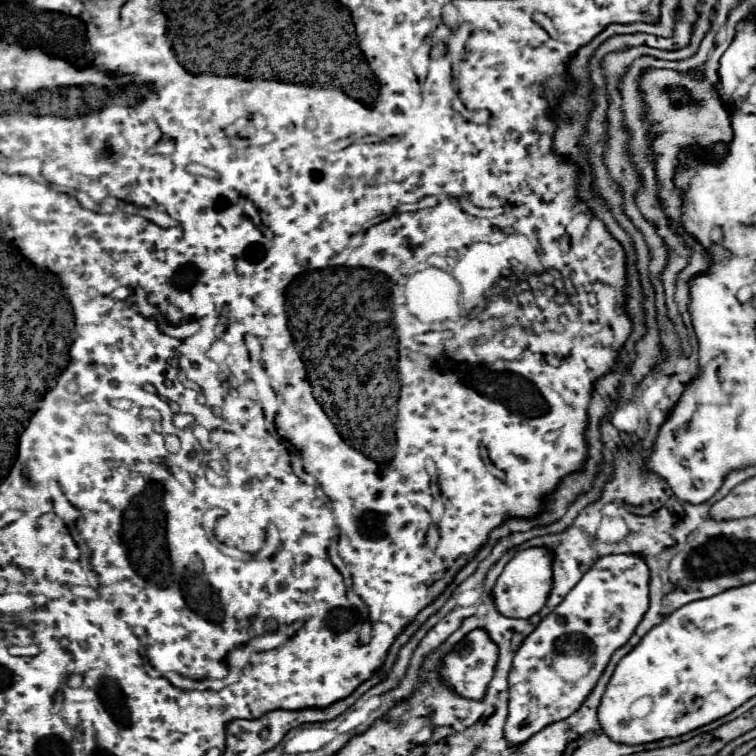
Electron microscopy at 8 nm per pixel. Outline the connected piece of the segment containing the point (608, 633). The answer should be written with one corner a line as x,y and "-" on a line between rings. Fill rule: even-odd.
640,553
602,555
590,565
590,569
576,583
576,587
564,597
564,601
548,617
544,617
538,623
538,627
528,635
528,639
524,639
524,643
520,645
520,649
514,655
512,671
508,675
510,701
508,701
508,719
506,719
506,727
504,727
504,737
510,743
522,743
522,741
530,739
534,733
538,733
540,729
544,729
556,721
562,721
580,709
584,699
590,695
590,691
598,683
612,653
616,649
620,649
632,637
640,619
646,615
646,611
650,607
648,583
650,583
650,571
648,571
644,555
640,555
-
558,659
574,659
576,667
578,667
580,659
588,659
586,661
588,667
578,671
580,677
566,679
562,675
562,669
558,669

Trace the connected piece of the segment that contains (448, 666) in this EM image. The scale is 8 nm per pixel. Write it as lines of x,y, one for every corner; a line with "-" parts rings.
474,629
456,645
454,651
450,651
442,657
440,681
444,687
456,691
460,697
480,701
480,699
484,699
484,695
488,691
488,683
494,675
496,661
498,661
498,647
492,641
492,637
488,635
488,631
486,629

